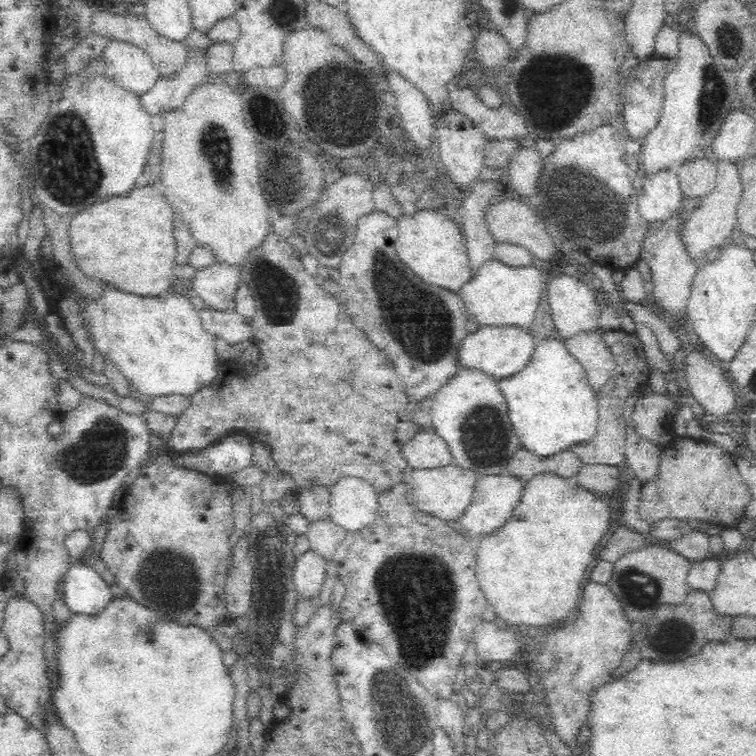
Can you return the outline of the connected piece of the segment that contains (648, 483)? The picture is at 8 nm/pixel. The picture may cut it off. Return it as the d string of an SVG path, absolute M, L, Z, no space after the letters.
M688 435L675 436L664 450L659 452L656 472L641 482L642 502L639 510L646 522L678 516L699 517L700 520L741 518L748 502L748 490L734 465L732 453L723 451L713 443L695 440Z

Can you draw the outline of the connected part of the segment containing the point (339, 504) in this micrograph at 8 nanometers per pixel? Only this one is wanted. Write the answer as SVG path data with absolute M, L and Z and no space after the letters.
M345 476L330 488L329 519L347 535L368 531L376 518L379 501L376 492L364 479Z

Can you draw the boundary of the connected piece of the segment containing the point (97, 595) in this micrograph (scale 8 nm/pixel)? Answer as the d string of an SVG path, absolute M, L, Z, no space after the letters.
M71 564L65 573L64 606L72 615L99 615L113 600L110 587L92 567Z

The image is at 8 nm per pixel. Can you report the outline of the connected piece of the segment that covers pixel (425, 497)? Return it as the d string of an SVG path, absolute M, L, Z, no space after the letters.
M451 463L435 468L414 469L410 476L411 492L416 507L441 519L453 520L470 505L473 484L479 475L477 472L468 470L468 468L461 468Z

